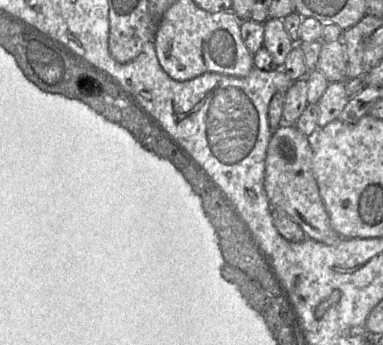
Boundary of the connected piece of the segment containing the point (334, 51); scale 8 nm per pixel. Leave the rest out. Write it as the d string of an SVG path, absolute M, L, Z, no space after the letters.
M342 40L323 42L319 54L317 69L320 70L330 82L346 82L347 55Z

